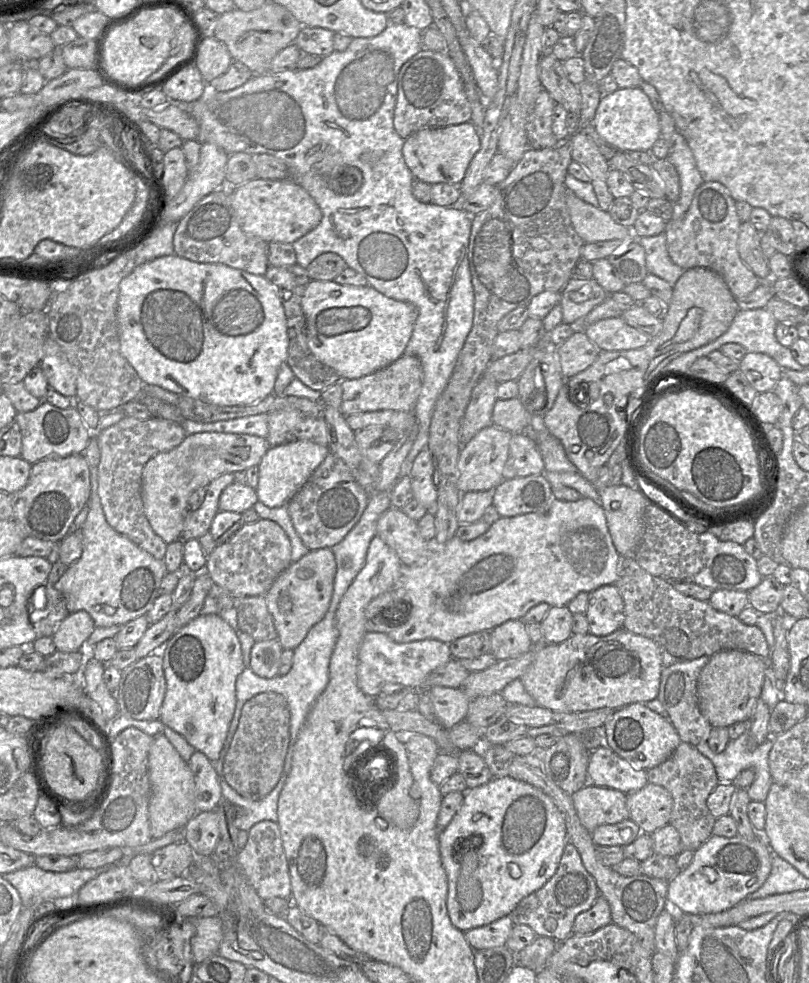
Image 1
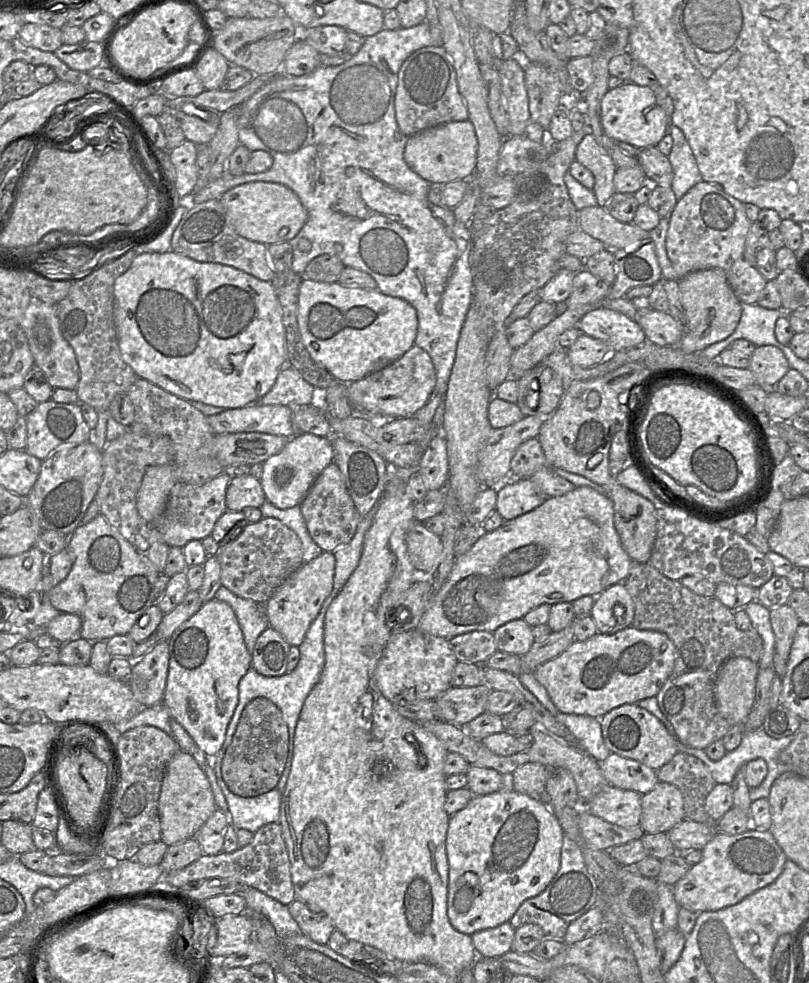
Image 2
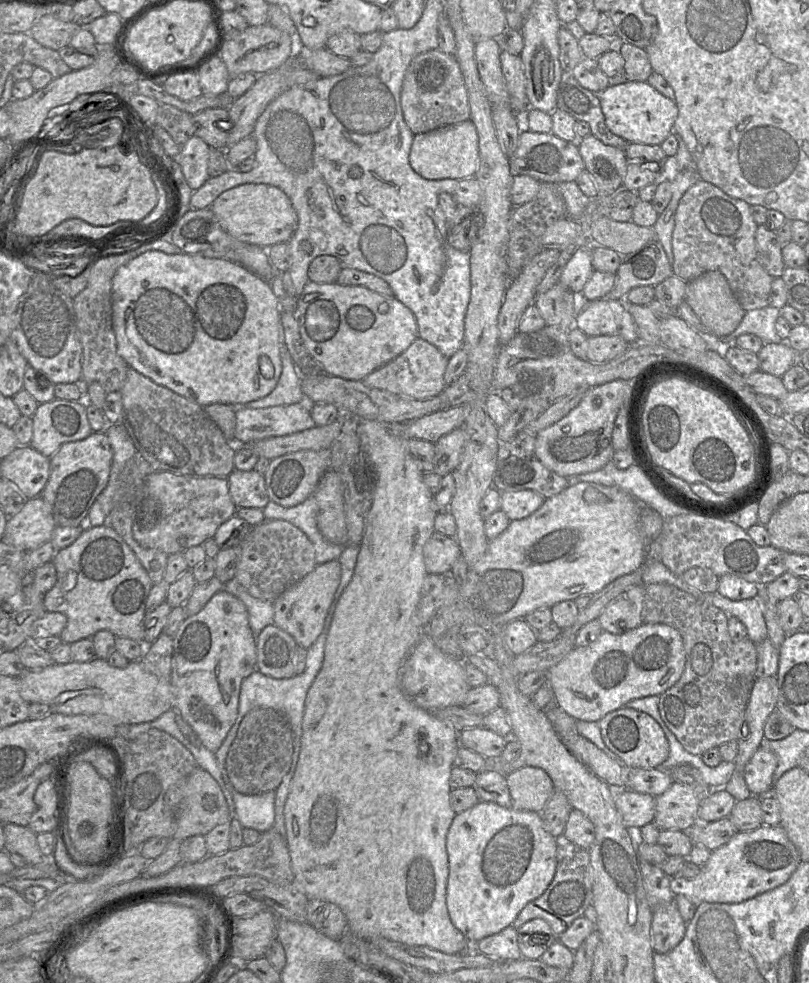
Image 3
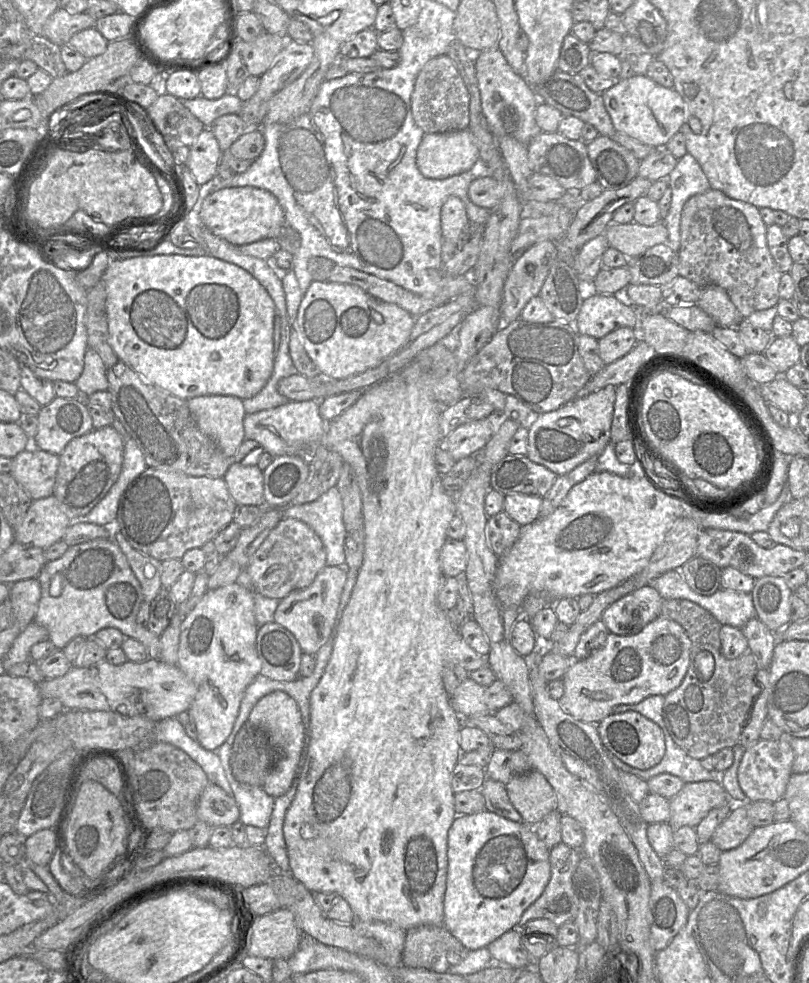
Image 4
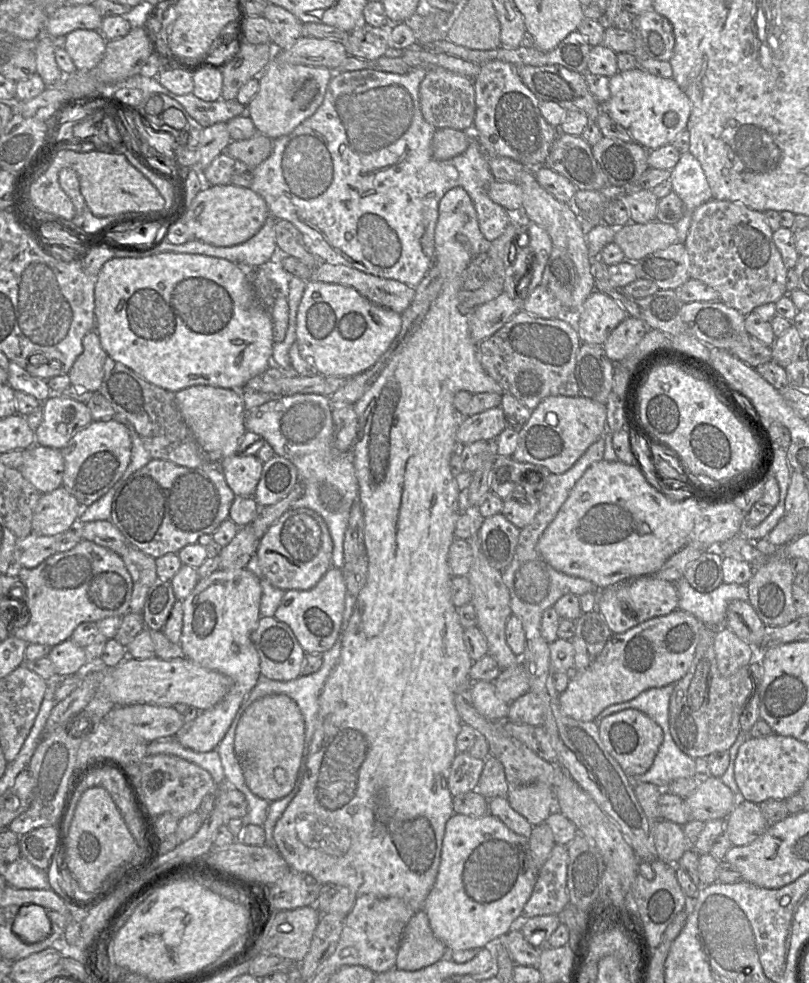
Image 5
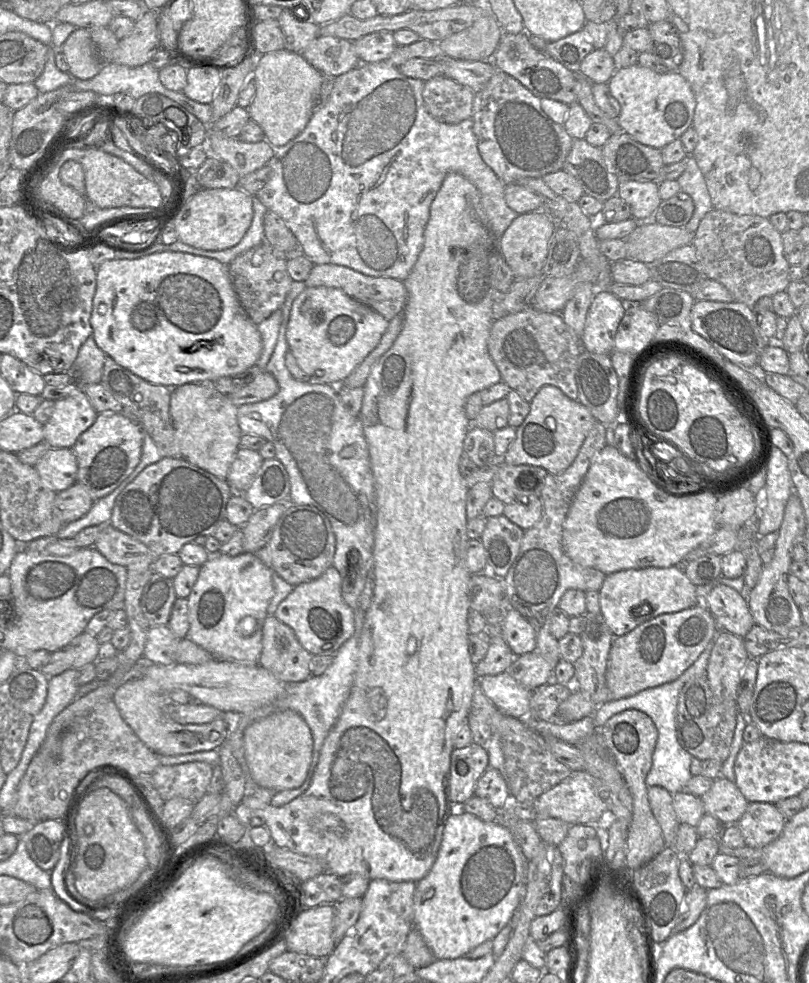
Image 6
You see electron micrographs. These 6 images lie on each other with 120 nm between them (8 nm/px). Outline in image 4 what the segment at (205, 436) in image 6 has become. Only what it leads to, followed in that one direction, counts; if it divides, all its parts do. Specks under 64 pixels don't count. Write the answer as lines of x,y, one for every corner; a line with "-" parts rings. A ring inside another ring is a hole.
206,395
187,400
198,427
233,458
245,440
246,412
242,399
228,395

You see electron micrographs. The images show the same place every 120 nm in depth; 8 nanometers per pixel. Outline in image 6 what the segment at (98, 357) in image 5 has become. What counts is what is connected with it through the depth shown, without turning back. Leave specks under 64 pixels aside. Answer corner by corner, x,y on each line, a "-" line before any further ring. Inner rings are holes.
92,336
79,349
72,369
73,380
79,386
101,382
106,354
97,346

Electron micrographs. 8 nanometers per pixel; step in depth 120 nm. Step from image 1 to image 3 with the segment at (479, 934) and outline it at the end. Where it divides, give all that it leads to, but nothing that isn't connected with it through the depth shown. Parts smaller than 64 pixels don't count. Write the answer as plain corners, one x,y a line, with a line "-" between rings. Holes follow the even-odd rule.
512,925
497,934
471,943
477,952
497,960
519,960
522,958
518,945
518,931

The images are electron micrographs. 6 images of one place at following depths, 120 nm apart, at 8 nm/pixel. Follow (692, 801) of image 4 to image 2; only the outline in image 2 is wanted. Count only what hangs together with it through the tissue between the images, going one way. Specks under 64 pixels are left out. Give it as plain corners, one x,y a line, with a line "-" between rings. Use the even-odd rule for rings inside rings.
658,782
656,786
641,797
640,827
645,833
668,832
685,819
684,800
681,791
673,784

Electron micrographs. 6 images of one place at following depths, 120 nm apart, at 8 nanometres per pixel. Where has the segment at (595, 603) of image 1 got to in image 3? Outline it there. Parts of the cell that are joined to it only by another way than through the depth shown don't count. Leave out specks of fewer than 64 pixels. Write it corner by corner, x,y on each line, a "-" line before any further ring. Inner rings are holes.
643,584
633,586
612,600
602,611
598,620
604,631
621,635
640,626
645,597

